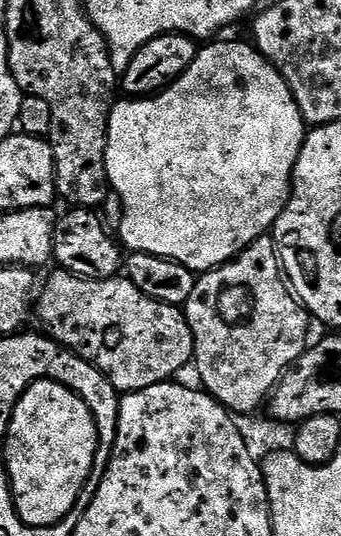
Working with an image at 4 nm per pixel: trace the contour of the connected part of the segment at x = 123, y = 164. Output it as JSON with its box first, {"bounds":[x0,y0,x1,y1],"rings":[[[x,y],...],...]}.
{"bounds":[105,41,307,273],"rings":[[[209,41],[204,44],[198,50],[195,61],[191,61],[191,65],[181,74],[181,76],[164,91],[154,94],[152,97],[129,97],[124,101],[126,103],[118,102],[114,106],[112,113],[109,115],[109,140],[107,141],[107,149],[105,150],[105,168],[109,174],[109,186],[118,195],[119,198],[125,202],[125,216],[121,219],[121,235],[119,239],[130,252],[145,251],[149,255],[158,255],[164,259],[174,259],[176,263],[181,263],[187,269],[191,269],[195,273],[204,273],[206,271],[212,271],[221,266],[223,263],[228,263],[230,259],[237,258],[250,243],[253,243],[259,238],[262,238],[272,228],[273,224],[277,222],[277,218],[281,216],[281,210],[284,209],[285,203],[289,200],[289,193],[293,186],[293,170],[297,164],[297,158],[301,152],[301,147],[305,143],[305,137],[307,134],[307,124],[305,119],[299,113],[297,108],[297,102],[293,99],[291,89],[285,83],[285,78],[282,77],[280,71],[276,71],[272,65],[270,65],[265,58],[261,55],[261,52],[257,50],[256,46],[250,45],[248,42],[245,43],[217,43],[221,41]]]}

